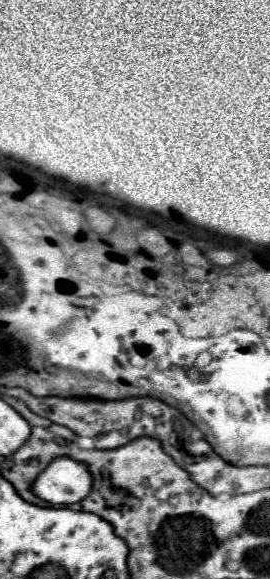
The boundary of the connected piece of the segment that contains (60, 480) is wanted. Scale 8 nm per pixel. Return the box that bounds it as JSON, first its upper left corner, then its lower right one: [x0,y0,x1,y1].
[31,458,91,504]

